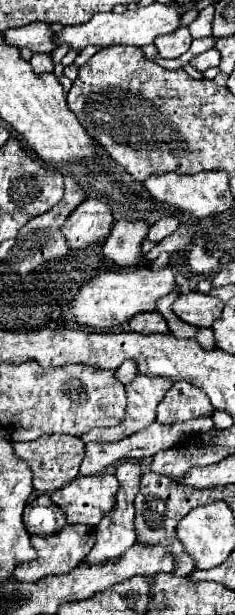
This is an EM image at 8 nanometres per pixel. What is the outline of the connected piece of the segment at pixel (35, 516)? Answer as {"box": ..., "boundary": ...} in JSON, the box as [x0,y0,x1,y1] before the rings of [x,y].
{"box":[23,495,67,537],"boundary":[[[39,495],[25,507],[23,523],[31,535],[39,537],[57,533],[61,531],[61,527],[67,525],[65,513],[57,505],[53,505],[49,495]]]}

